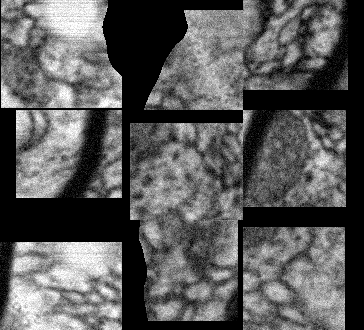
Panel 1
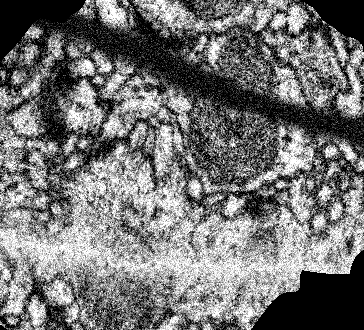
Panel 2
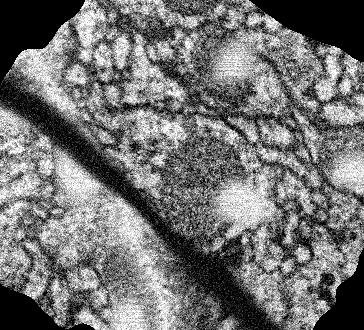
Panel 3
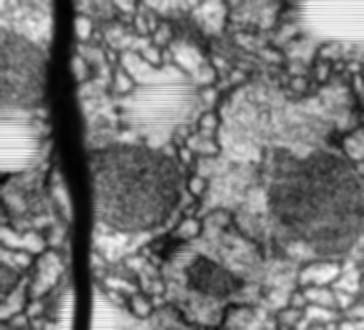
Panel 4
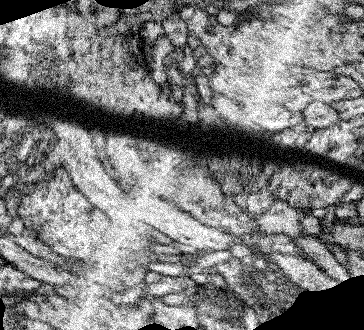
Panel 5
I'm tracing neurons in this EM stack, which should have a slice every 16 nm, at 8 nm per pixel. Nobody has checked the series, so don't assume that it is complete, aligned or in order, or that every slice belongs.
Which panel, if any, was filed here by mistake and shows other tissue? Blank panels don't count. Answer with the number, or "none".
5

